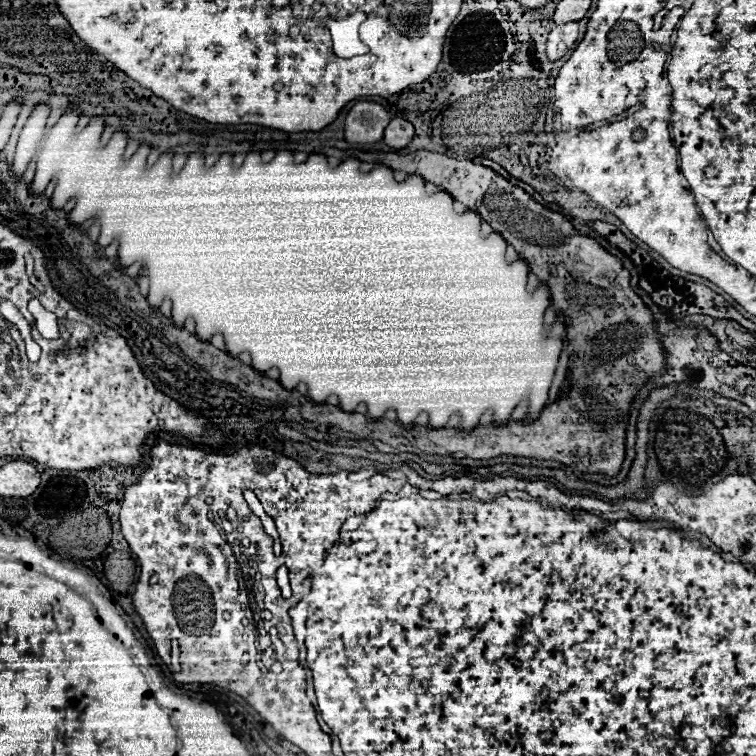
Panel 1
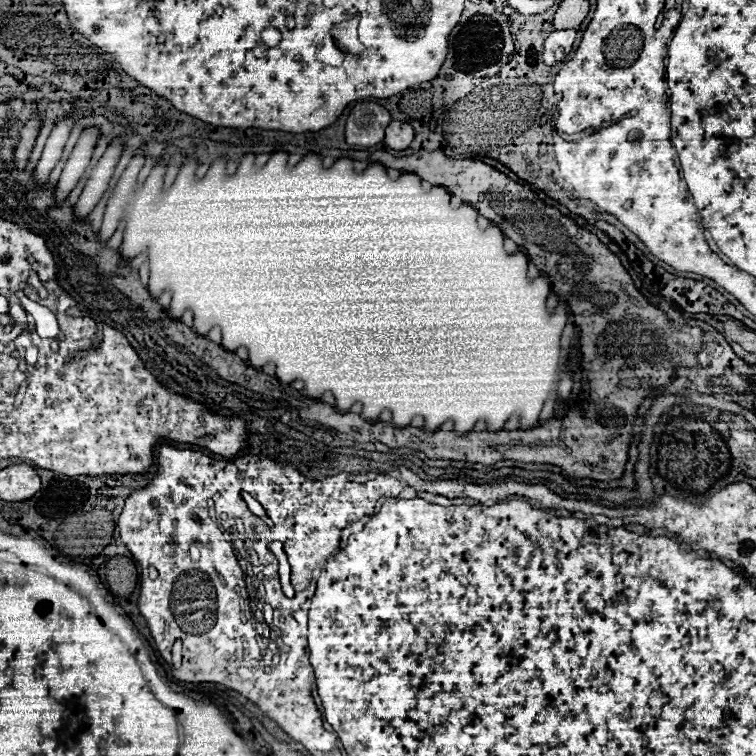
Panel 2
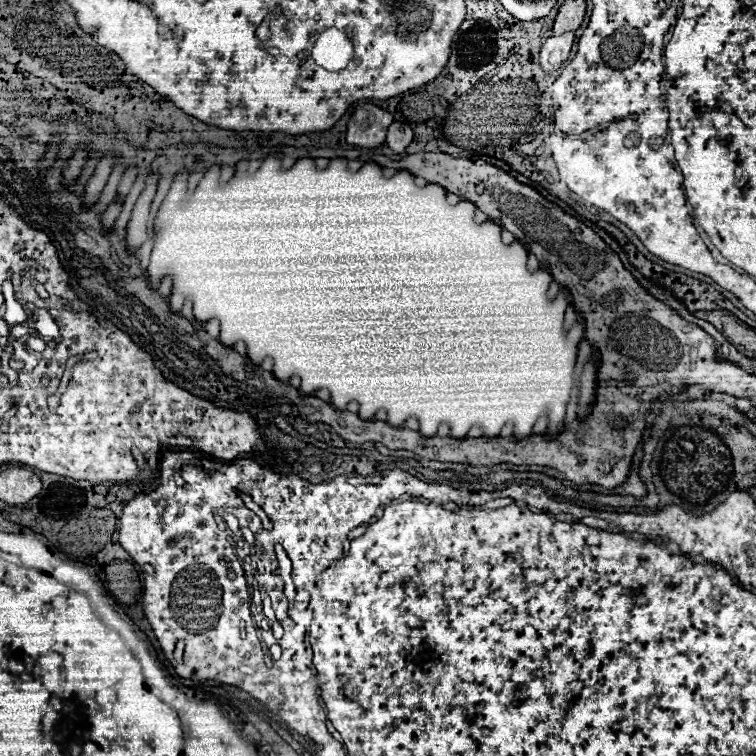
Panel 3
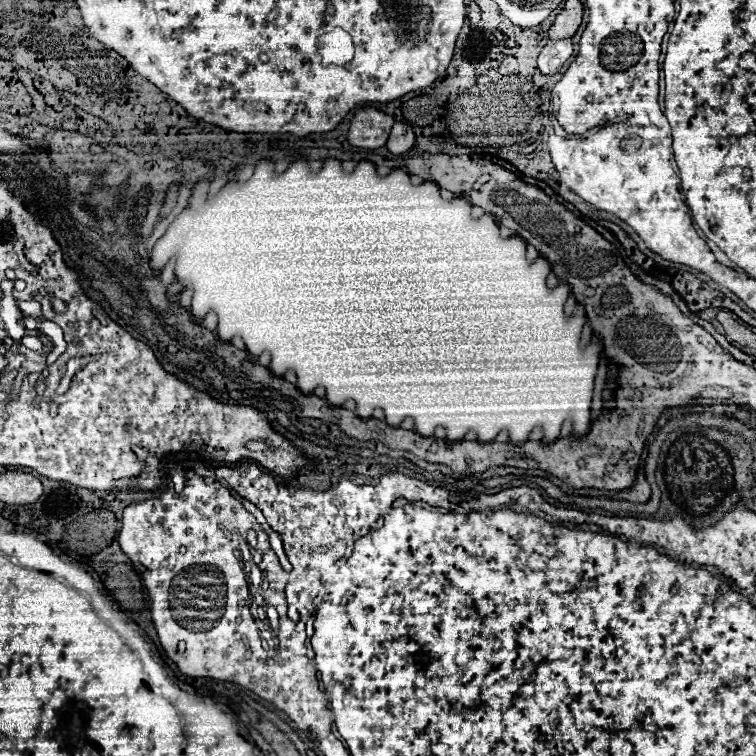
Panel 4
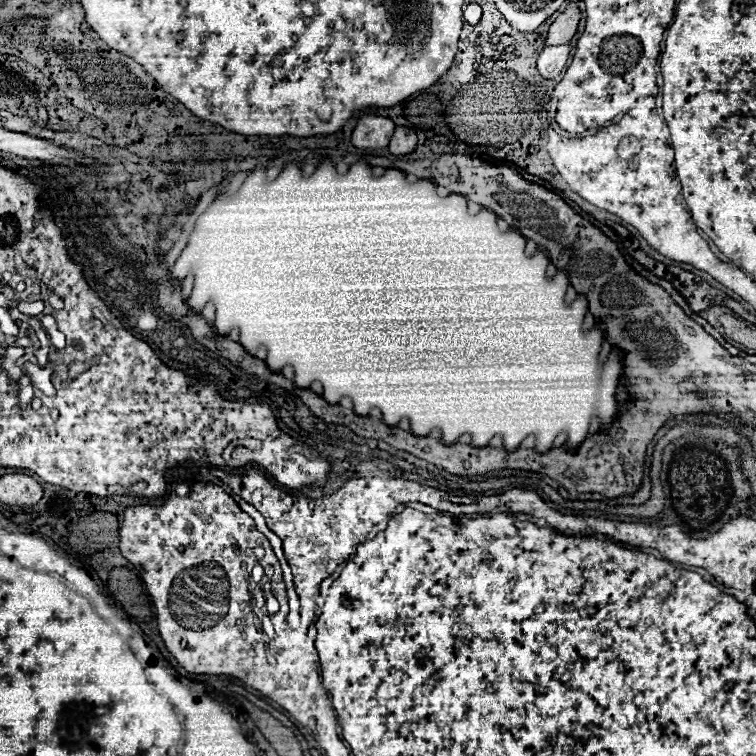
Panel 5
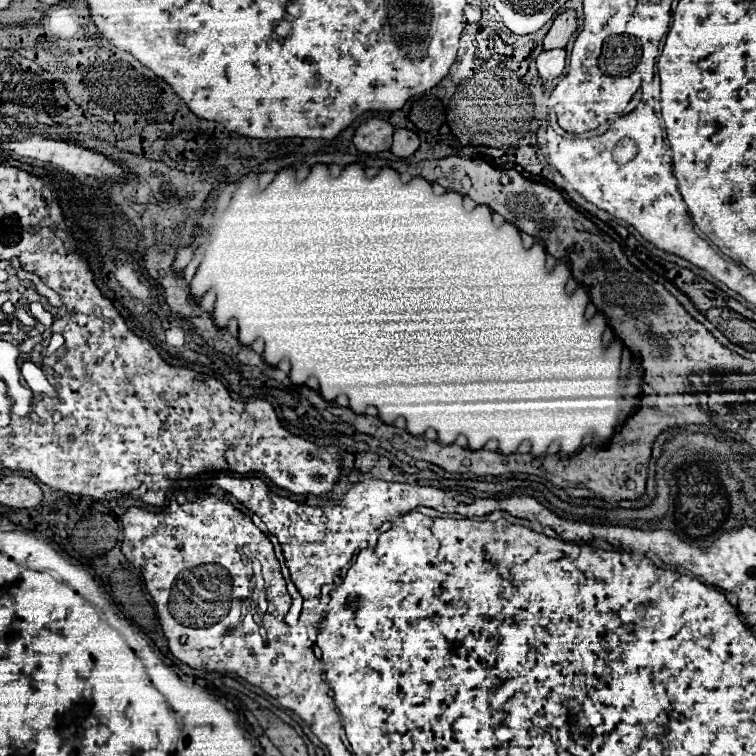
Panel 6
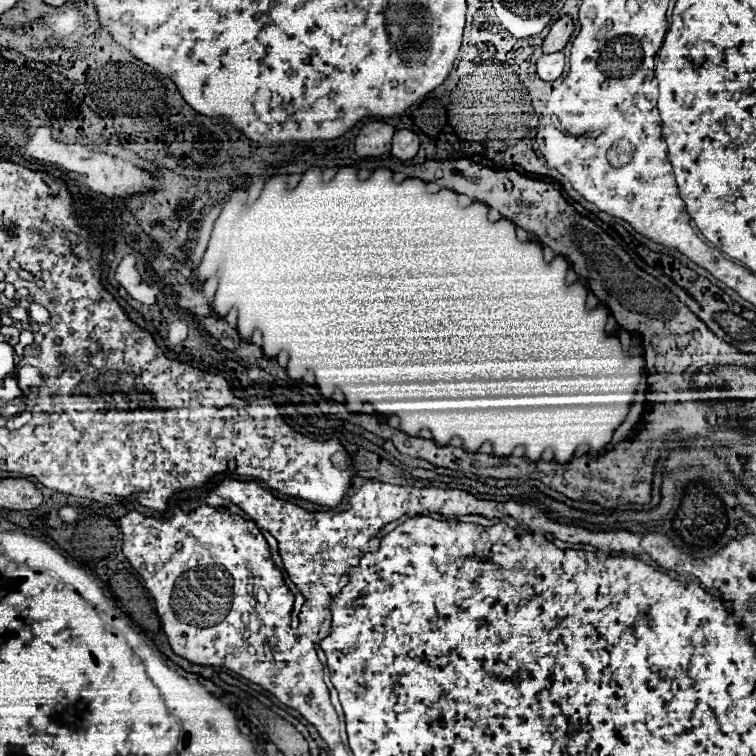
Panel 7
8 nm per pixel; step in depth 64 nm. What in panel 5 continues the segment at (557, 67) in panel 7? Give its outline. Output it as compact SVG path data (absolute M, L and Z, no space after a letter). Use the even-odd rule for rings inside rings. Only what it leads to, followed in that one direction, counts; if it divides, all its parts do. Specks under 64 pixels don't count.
M564 44L564 46L546 46L542 50L542 54L538 56L538 72L540 76L544 78L554 78L562 72L566 60L568 60L568 54L570 54L570 46Z

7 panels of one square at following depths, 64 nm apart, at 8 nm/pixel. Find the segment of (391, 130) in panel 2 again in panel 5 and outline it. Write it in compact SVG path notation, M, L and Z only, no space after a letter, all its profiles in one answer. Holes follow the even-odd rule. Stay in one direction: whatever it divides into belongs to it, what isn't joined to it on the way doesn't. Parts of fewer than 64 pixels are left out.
M396 126L388 150L390 150L392 154L396 154L396 156L402 156L402 154L414 152L416 144L418 144L418 136L416 136L414 130L404 128L404 126Z

